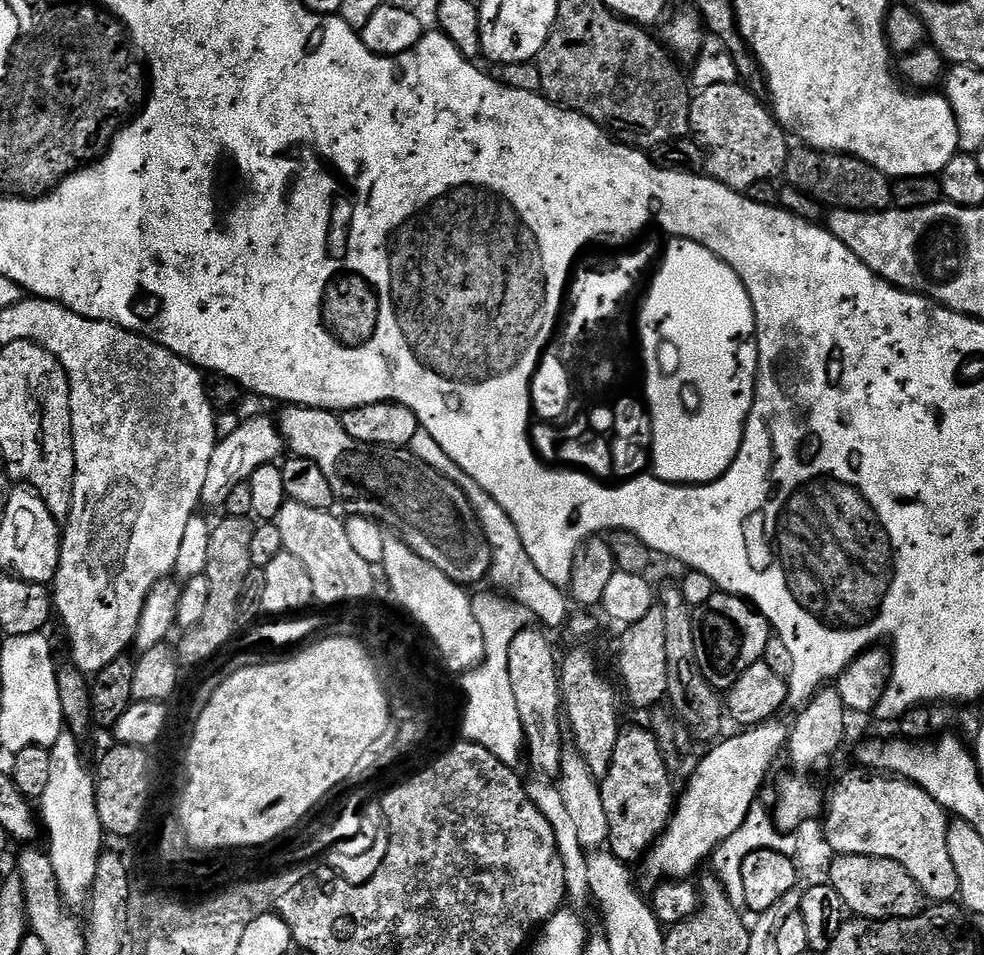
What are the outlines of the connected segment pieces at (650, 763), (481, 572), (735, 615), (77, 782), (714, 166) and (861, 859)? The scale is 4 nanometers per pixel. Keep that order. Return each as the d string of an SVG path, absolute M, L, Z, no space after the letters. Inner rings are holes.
M625 727L618 738L618 746L614 746L614 758L610 762L610 770L599 781L602 794L602 806L606 810L606 822L610 822L607 847L619 860L625 862L639 861L648 849L660 839L674 811L674 792L672 796L672 776L670 765L664 759L662 750L647 727Z
M284 406L279 410L278 427L287 451L292 456L301 456L314 462L314 466L318 466L318 470L326 474L326 479L330 481L330 490L334 490L336 504L344 507L348 516L372 516L380 508L379 519L389 529L392 527L391 531L404 540L406 546L414 550L414 554L426 558L430 566L438 566L438 570L442 570L442 574L446 574L455 584L469 586L468 584L476 584L488 576L490 549L464 491L454 482L450 482L450 478L426 466L426 462L422 462L408 448L379 448L350 438L339 415L327 408Z
M717 591L700 608L692 614L694 630L694 650L698 658L698 666L702 666L702 674L706 674L706 682L710 682L718 690L727 690L750 670L750 666L761 663L766 650L766 642L770 635L768 619L756 611L747 600L738 596L729 596L727 592Z
M65 730L52 745L50 782L46 785L46 794L42 794L38 801L42 828L48 831L46 851L54 866L64 903L72 910L85 907L94 886L94 874L98 874L98 862L106 848L106 833L96 809L94 772L91 767L84 765L84 756L76 740L79 739Z
M735 82L699 89L692 101L690 132L704 151L704 172L733 190L746 190L763 180L775 181L788 161L789 137L760 99Z
M837 855L829 868L829 883L842 894L842 902L845 909L853 917L865 920L892 920L893 918L910 918L917 916L926 907L926 897L923 890L910 878L906 866L898 866L890 858L878 858L877 856L841 856Z

